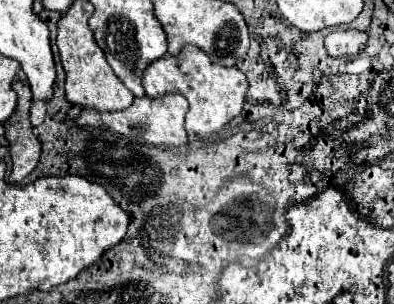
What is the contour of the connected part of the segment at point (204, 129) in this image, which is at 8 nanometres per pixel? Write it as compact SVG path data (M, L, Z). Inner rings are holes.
M185 46L179 56L165 56L161 60L155 60L151 68L147 68L143 74L143 86L149 98L163 98L173 92L183 94L189 102L189 112L185 120L187 132L207 136L219 132L227 122L241 114L249 82L241 70L213 64L209 56L199 48Z

